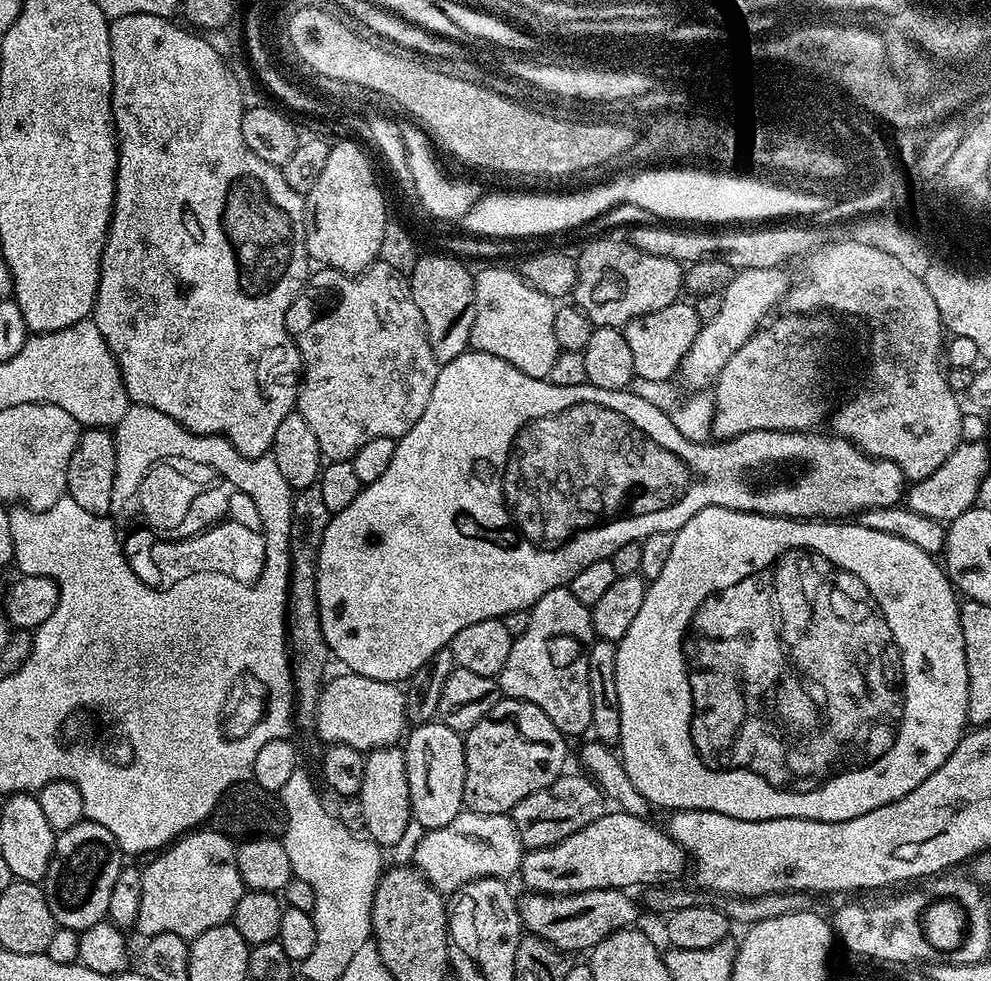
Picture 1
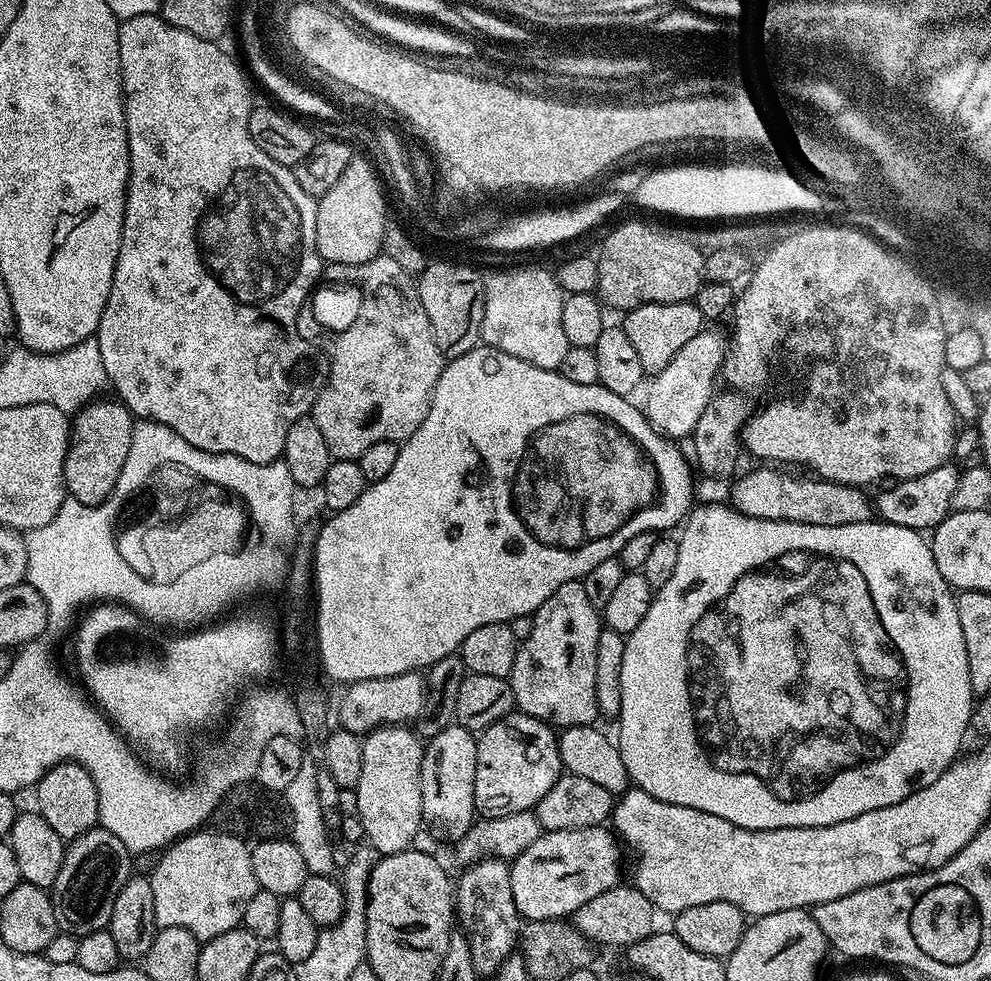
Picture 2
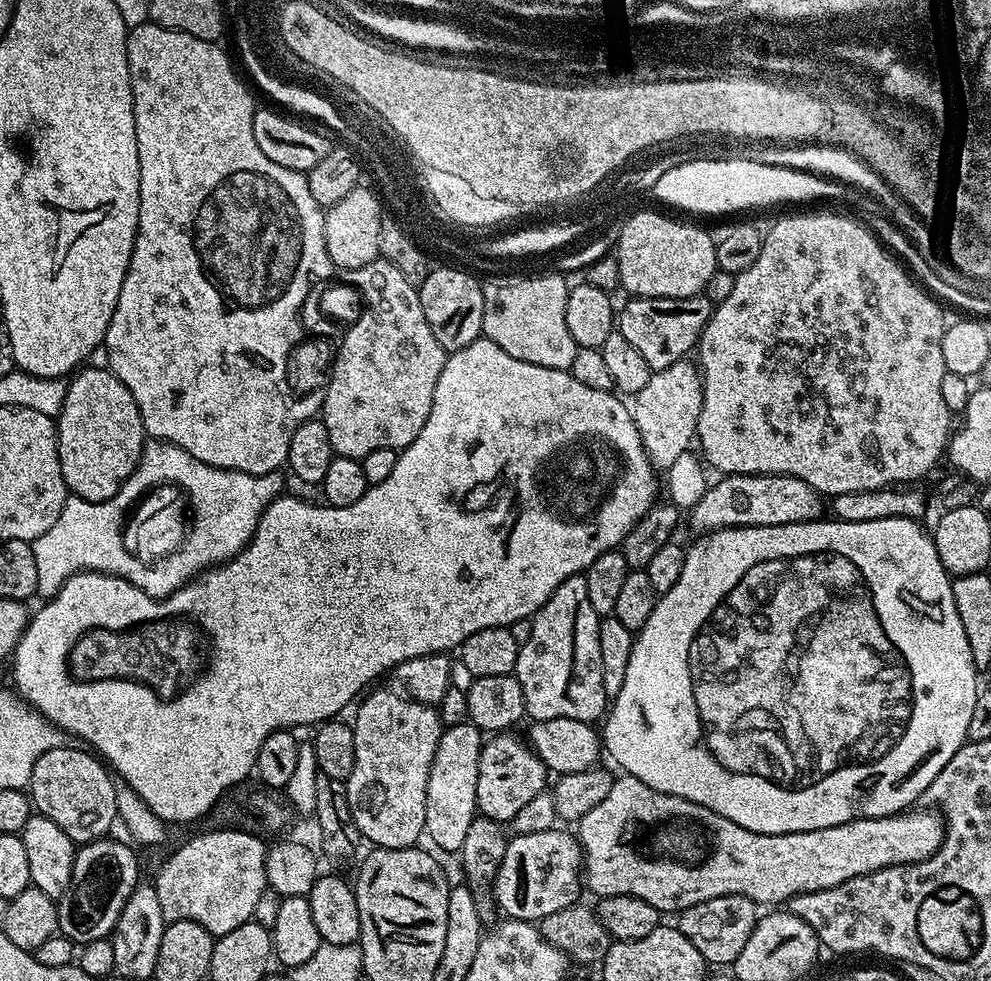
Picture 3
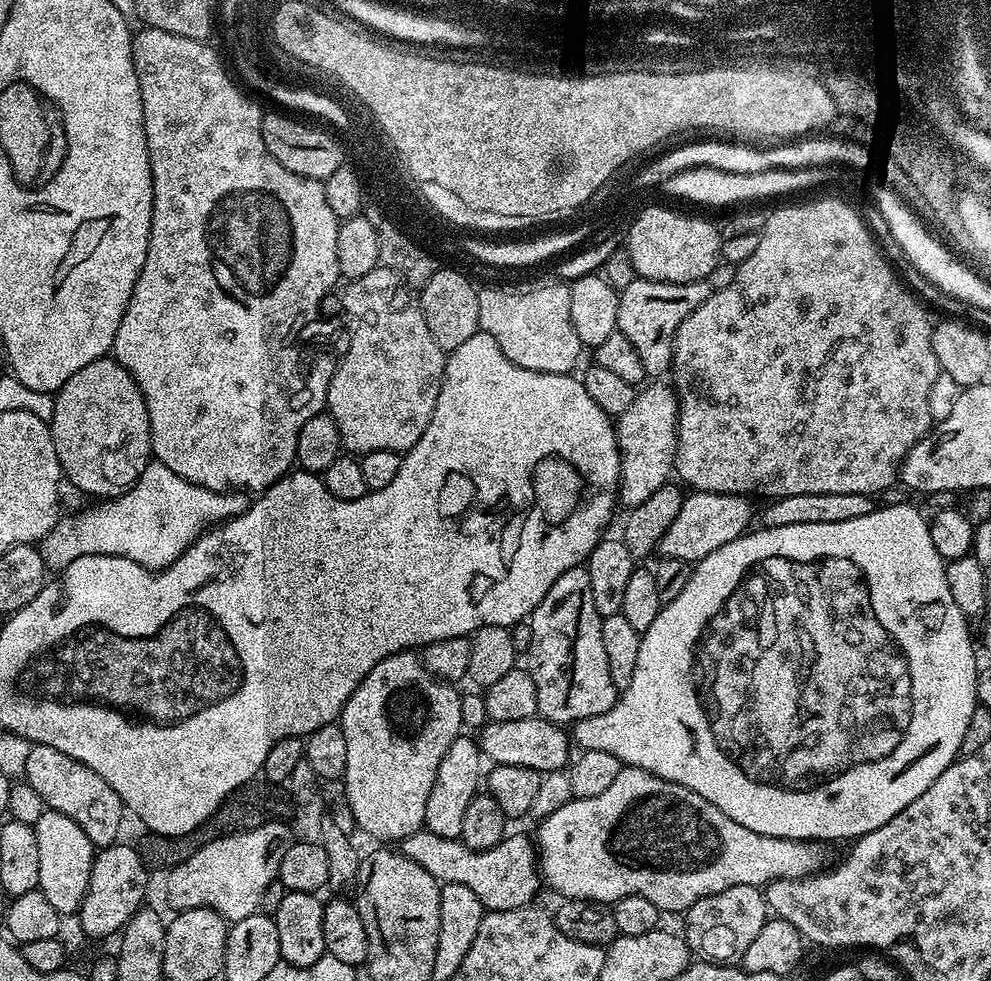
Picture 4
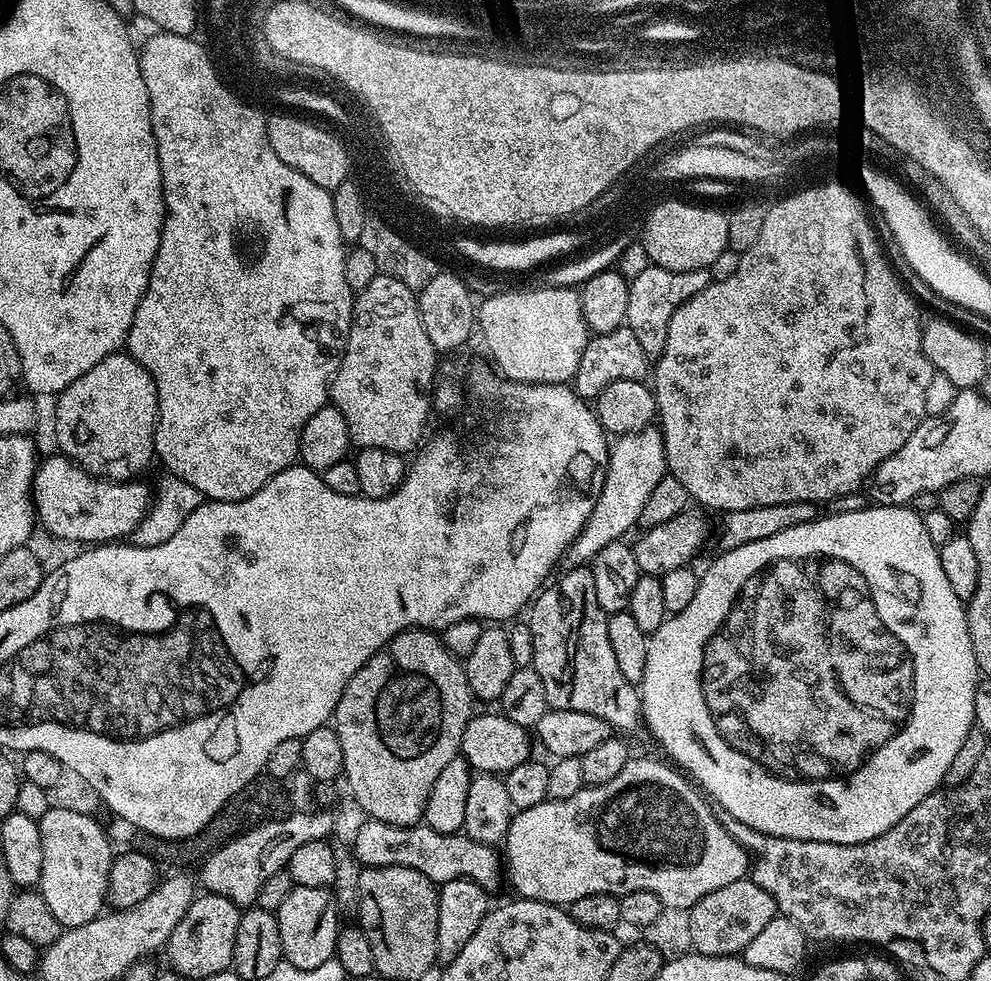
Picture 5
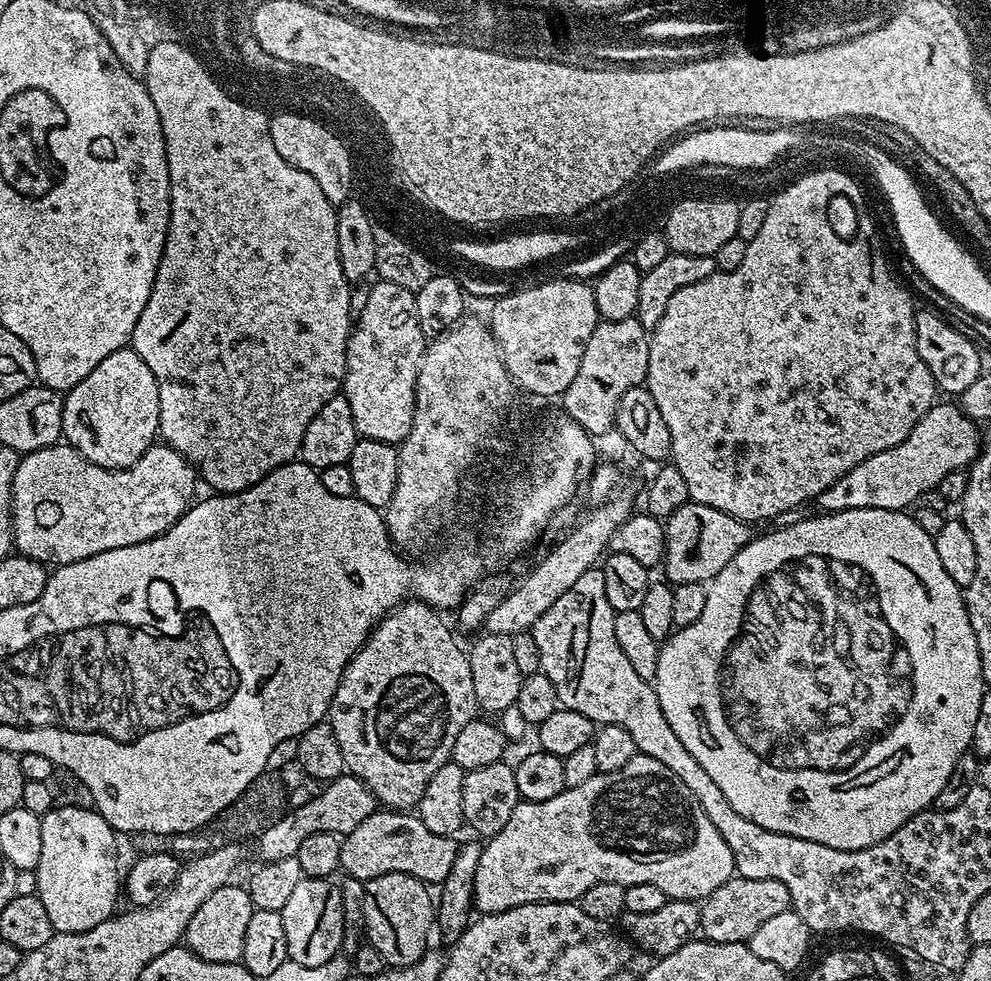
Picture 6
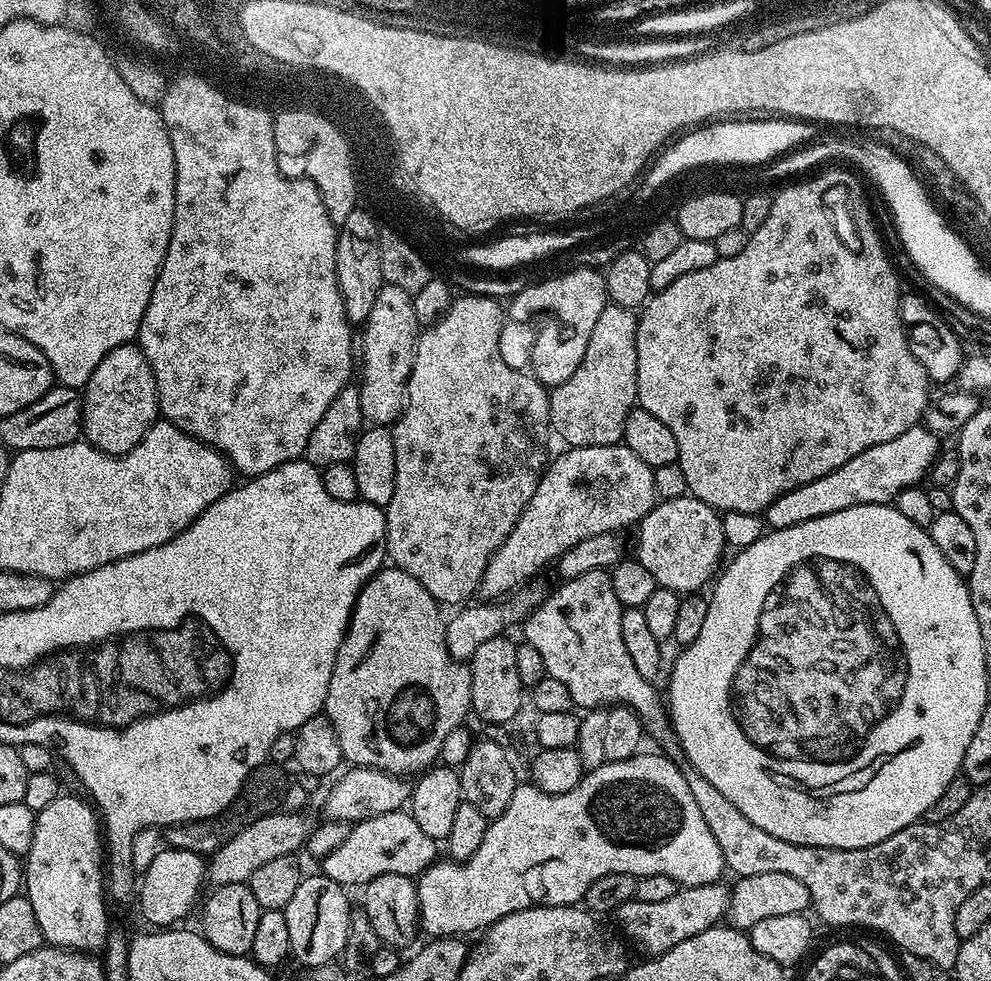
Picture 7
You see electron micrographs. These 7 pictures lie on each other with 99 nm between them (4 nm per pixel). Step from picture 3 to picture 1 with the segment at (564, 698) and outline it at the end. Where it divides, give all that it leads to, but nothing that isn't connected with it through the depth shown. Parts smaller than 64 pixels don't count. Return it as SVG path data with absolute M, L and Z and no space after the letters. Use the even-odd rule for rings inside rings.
M565 586L542 594L538 602L530 609L530 622L521 636L515 637L510 646L510 658L502 666L498 677L498 687L509 700L534 702L554 726L563 732L565 737L580 736L593 727L592 699L590 698L590 678L588 677L588 650L594 643L592 630L592 613L589 605L574 598L571 587Z

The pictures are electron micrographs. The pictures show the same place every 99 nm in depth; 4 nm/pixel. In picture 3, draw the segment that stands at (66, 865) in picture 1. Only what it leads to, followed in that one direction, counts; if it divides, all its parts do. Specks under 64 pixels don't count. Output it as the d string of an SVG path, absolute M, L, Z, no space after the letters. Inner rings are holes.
M112 839L91 840L77 847L70 886L59 897L59 935L72 940L76 946L111 937L118 914L122 914L122 906L126 906L126 898L130 898L137 884L141 883L137 853L131 852L122 841Z

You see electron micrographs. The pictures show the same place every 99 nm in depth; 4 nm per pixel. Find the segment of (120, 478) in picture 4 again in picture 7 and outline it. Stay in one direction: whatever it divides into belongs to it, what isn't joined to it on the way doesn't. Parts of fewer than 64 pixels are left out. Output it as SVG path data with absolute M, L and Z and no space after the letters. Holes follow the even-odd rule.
M135 343L118 346L102 362L98 370L82 389L84 398L84 423L82 436L87 443L93 444L111 456L121 456L146 434L151 424L156 423L160 402L156 398L156 379L144 357L144 351Z

